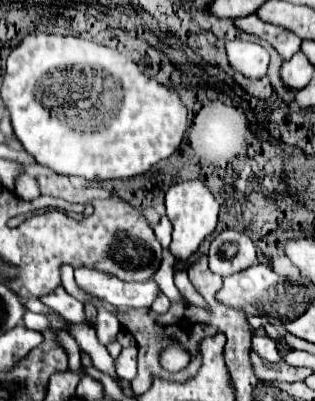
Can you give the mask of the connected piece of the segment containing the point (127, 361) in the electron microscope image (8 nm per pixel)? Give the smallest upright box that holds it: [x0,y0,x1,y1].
[115,347,137,381]

